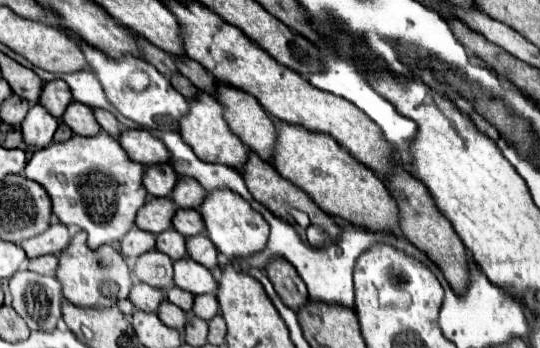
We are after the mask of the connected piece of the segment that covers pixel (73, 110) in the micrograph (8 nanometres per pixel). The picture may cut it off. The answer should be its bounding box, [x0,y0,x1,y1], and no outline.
[63,102,101,136]

